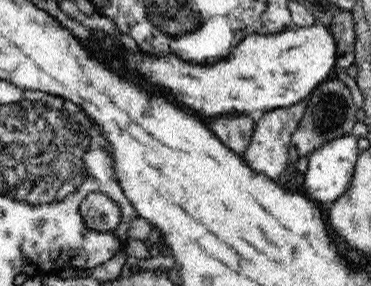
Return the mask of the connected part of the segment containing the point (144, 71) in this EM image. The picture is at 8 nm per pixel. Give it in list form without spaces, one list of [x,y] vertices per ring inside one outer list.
[[[315,23],[309,27],[301,27],[299,31],[285,31],[259,35],[253,34],[243,38],[231,53],[220,59],[219,63],[209,65],[193,65],[183,59],[175,59],[175,55],[143,55],[141,52],[125,50],[121,54],[123,68],[126,71],[135,71],[141,79],[149,81],[155,87],[166,91],[173,99],[191,107],[192,111],[213,117],[214,115],[232,115],[251,113],[260,115],[277,107],[289,107],[306,99],[310,93],[320,85],[325,77],[329,77],[329,71],[335,69],[335,43],[334,35],[330,29],[325,29],[322,23]]]

